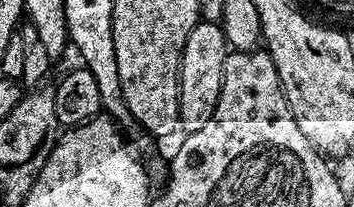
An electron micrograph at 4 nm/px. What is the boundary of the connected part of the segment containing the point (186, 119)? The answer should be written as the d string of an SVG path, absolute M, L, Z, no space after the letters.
M200 20L196 24L196 28L192 28L192 32L188 32L188 40L184 40L184 52L178 69L178 83L180 84L178 121L186 134L204 128L204 124L208 124L208 120L212 120L212 116L216 112L216 104L220 100L227 53L226 37L219 23Z

